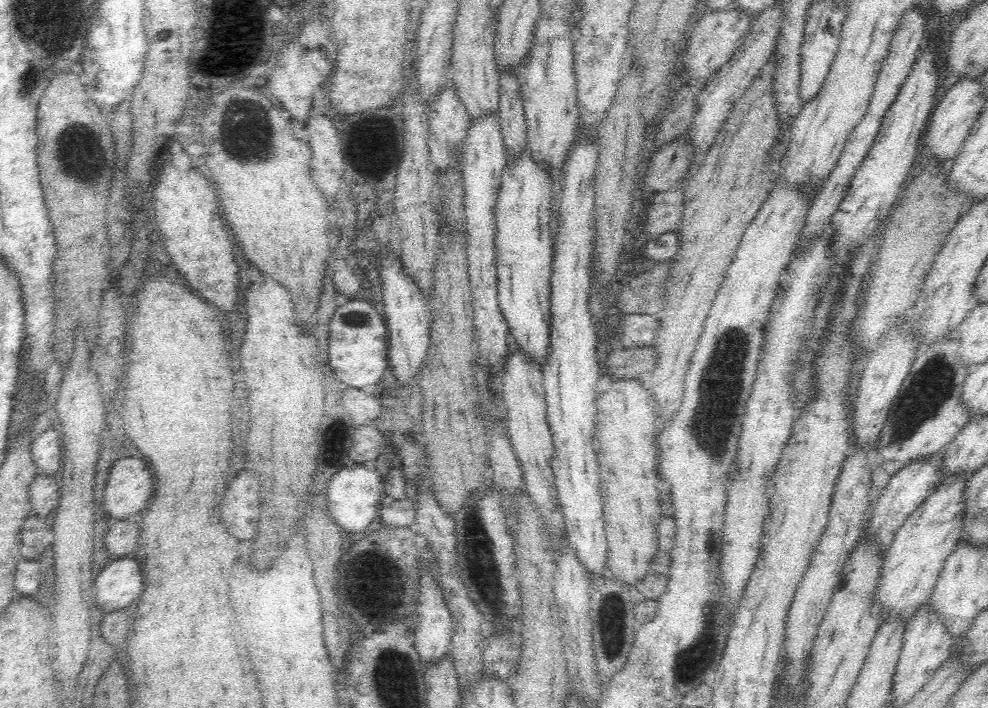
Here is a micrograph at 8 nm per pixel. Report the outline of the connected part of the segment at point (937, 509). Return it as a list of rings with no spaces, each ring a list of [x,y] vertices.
[[[946,478],[898,529],[883,558],[876,590],[870,596],[872,615],[876,615],[878,626],[884,621],[902,619],[906,628],[918,609],[929,600],[948,556],[957,548],[964,520],[965,484],[963,478]]]

